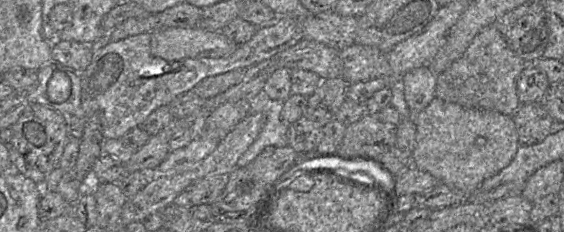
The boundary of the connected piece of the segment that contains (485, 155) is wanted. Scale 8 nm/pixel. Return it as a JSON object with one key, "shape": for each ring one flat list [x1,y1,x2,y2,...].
{"shape":[[435,97,415,117,416,140,412,152,412,165,430,173,439,183,475,193,481,183,508,166,516,155,520,145,516,126,512,116,493,110,468,108]]}

